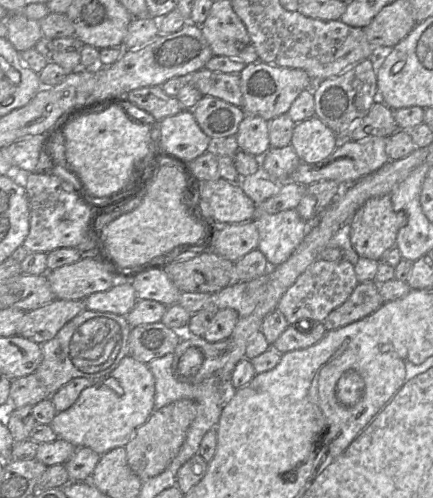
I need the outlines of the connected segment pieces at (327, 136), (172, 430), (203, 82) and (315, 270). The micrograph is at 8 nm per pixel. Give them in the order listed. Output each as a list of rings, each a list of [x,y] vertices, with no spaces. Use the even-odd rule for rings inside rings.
[[[315,115],[296,123],[291,145],[301,162],[315,164],[328,158],[339,142],[337,135]]]
[[[180,399],[154,410],[146,422],[137,428],[125,449],[128,465],[142,482],[159,475],[172,462],[185,440],[196,412],[197,405],[194,401]]]
[[[203,68],[189,74],[188,76],[182,77],[187,77],[187,83],[195,86],[203,96],[213,96],[242,108],[242,92],[240,88],[239,74],[227,74],[220,71],[211,71]]]
[[[347,260],[340,261],[314,261],[283,294],[276,307],[286,318],[289,325],[300,324],[303,328],[311,329],[316,323],[322,323],[326,317],[337,307],[342,305],[358,285],[354,264]]]

